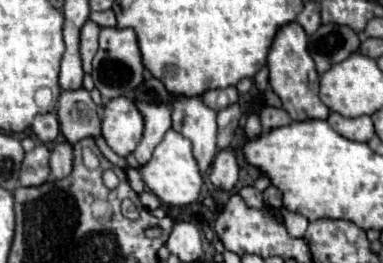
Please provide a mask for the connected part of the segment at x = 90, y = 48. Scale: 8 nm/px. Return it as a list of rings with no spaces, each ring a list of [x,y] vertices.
[[[86,21],[80,31],[80,57],[82,57],[82,69],[84,73],[90,73],[92,69],[92,57],[98,51],[98,31],[100,27],[92,21]]]

